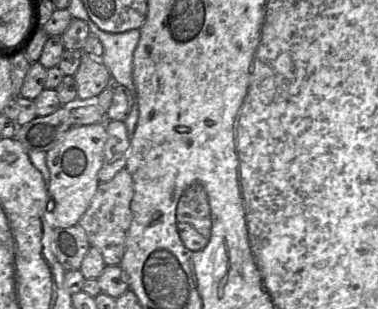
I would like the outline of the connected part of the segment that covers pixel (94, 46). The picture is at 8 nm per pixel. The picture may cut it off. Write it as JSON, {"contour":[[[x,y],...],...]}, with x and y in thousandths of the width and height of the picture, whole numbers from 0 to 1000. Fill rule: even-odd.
{"contour":[[[241,107],[217,146],[214,201],[196,256],[212,324],[257,317],[278,285],[302,272],[272,197],[272,149]]]}

